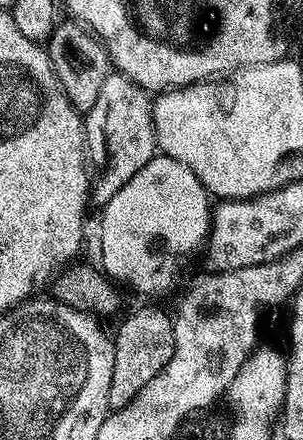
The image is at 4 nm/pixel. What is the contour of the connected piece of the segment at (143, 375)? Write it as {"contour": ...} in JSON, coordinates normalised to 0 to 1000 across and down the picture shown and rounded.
{"contour":[[[469,698],[393,739],[373,775],[370,884],[356,884],[356,911],[363,934],[393,934],[449,905],[462,884],[475,884],[541,830],[554,830],[574,800],[574,727],[521,698]]]}

